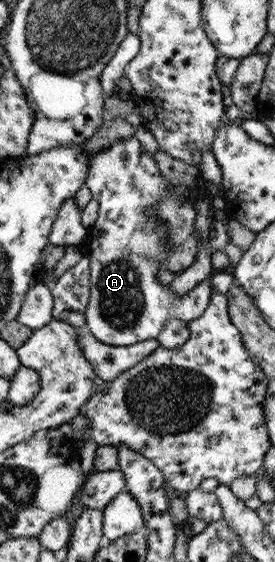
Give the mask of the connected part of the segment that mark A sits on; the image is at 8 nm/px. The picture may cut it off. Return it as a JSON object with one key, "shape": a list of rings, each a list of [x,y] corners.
{"shape":[[[134,136],[121,139],[89,159],[84,185],[98,204],[88,247],[90,297],[84,324],[91,337],[119,349],[129,348],[144,339],[155,339],[167,317],[177,317],[185,323],[199,318],[209,302],[212,274],[183,296],[173,296],[156,277],[157,271],[164,268],[167,236],[161,220],[155,218],[157,201],[165,193],[165,181],[152,156]]]}

